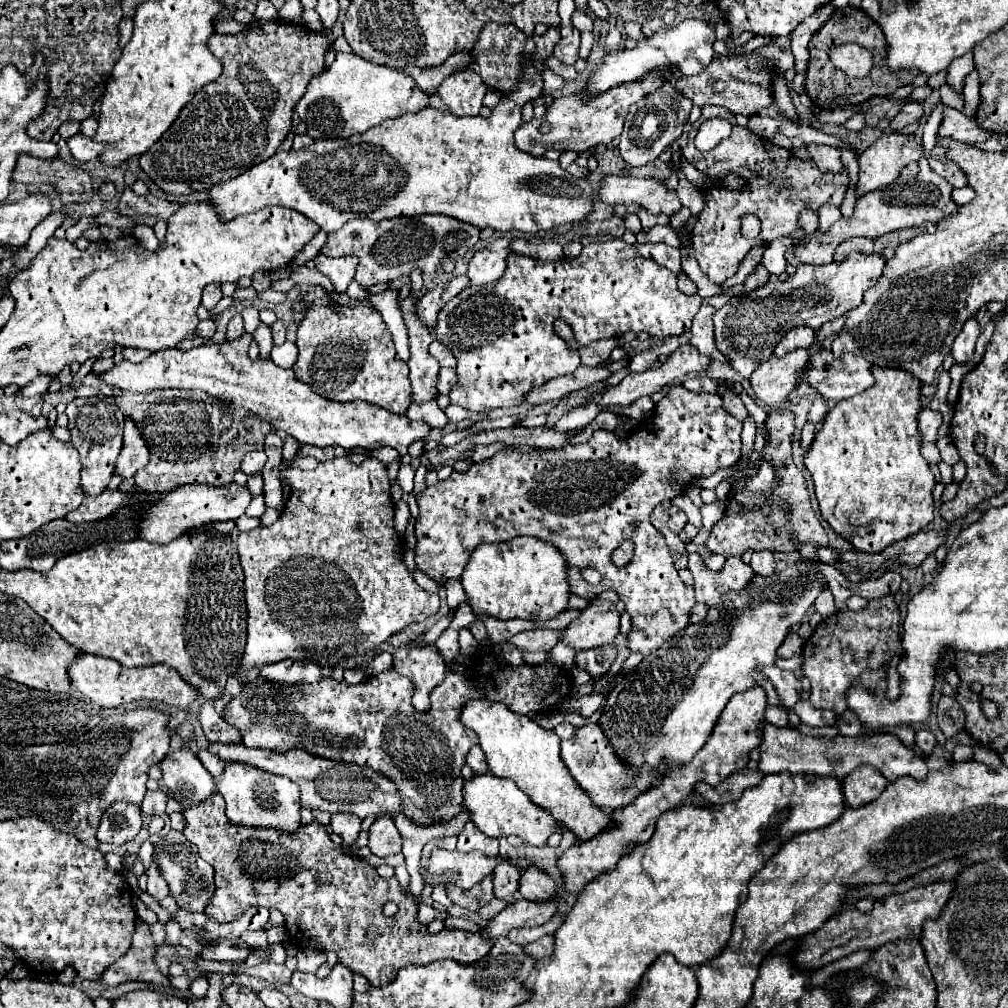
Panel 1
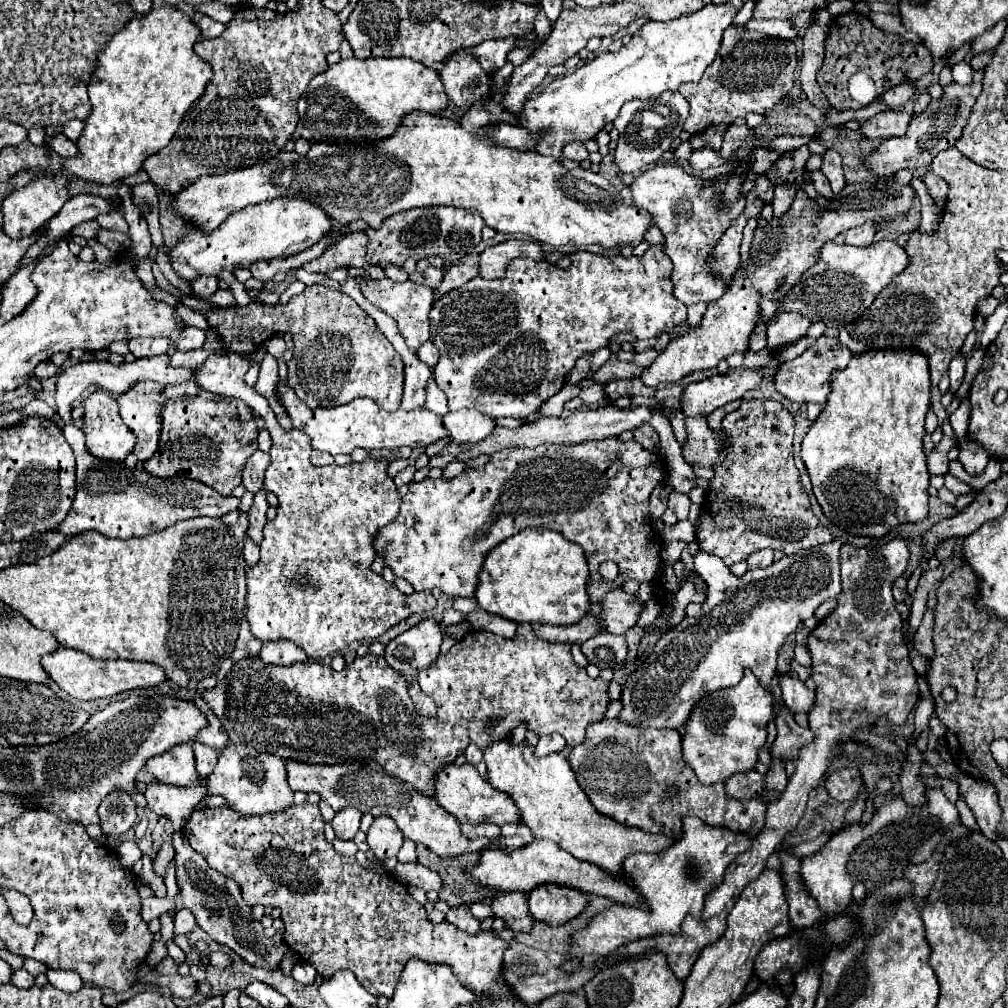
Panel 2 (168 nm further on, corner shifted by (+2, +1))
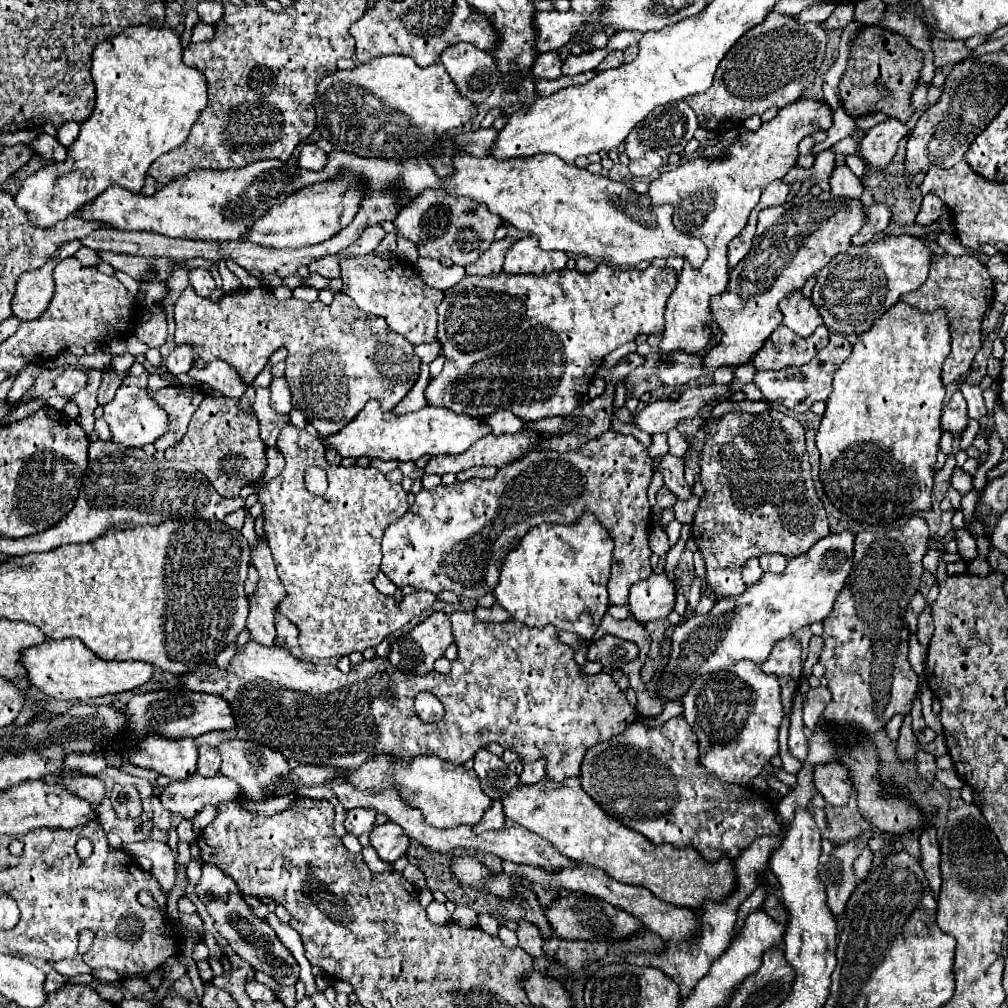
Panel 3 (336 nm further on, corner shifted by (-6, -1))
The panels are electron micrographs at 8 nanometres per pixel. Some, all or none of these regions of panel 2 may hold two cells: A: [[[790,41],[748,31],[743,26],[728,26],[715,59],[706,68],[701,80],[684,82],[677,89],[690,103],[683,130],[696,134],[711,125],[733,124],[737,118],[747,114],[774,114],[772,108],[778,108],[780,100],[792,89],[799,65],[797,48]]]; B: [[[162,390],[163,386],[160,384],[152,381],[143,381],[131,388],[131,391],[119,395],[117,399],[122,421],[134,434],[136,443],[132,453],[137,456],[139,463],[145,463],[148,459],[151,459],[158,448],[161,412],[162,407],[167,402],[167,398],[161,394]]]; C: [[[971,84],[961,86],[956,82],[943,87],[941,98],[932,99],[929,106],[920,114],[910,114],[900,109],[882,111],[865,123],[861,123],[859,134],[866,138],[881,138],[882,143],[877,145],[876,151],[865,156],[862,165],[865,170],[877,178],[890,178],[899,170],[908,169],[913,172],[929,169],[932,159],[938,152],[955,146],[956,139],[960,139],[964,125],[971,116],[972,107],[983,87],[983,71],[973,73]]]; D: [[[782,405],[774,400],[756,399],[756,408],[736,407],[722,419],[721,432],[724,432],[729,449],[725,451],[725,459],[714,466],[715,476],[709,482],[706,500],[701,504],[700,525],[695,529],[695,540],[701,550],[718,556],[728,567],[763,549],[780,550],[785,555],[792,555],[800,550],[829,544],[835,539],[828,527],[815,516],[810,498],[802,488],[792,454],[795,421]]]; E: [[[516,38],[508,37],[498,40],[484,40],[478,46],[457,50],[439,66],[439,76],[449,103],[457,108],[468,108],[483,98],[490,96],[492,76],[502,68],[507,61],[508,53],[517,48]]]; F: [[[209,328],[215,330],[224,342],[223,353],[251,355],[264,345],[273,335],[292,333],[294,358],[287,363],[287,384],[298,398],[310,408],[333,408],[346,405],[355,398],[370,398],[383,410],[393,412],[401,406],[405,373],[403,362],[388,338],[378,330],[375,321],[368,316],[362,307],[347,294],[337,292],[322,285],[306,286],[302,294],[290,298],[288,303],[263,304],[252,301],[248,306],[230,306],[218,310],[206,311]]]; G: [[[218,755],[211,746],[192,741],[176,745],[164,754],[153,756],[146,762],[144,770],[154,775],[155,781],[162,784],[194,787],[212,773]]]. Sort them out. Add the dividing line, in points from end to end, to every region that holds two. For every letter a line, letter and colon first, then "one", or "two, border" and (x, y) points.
A: one
B: one
C: two, border (913, 116), (902, 135), (882, 139)
D: one
E: two, border (464, 50), (470, 53), (491, 76)
F: one
G: two, border (192, 743), (196, 771), (202, 780)

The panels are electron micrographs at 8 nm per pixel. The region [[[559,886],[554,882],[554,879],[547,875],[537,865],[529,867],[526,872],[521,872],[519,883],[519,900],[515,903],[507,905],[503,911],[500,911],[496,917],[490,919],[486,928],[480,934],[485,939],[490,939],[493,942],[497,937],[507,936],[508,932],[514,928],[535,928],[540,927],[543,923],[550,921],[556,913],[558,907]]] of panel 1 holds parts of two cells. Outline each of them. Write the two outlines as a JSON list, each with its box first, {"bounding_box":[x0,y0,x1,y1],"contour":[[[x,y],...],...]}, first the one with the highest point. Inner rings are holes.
[{"bounding_box":[519,865,559,901],"contour":[[[537,865],[521,872],[519,896],[527,901],[553,901],[559,898],[559,886]]]},{"bounding_box":[480,897,559,942],"contour":[[[520,897],[515,903],[507,905],[496,917],[490,919],[488,926],[483,928],[480,934],[494,942],[497,937],[507,936],[514,928],[540,927],[550,921],[556,913],[558,900],[559,898],[550,902],[534,902]]]}]

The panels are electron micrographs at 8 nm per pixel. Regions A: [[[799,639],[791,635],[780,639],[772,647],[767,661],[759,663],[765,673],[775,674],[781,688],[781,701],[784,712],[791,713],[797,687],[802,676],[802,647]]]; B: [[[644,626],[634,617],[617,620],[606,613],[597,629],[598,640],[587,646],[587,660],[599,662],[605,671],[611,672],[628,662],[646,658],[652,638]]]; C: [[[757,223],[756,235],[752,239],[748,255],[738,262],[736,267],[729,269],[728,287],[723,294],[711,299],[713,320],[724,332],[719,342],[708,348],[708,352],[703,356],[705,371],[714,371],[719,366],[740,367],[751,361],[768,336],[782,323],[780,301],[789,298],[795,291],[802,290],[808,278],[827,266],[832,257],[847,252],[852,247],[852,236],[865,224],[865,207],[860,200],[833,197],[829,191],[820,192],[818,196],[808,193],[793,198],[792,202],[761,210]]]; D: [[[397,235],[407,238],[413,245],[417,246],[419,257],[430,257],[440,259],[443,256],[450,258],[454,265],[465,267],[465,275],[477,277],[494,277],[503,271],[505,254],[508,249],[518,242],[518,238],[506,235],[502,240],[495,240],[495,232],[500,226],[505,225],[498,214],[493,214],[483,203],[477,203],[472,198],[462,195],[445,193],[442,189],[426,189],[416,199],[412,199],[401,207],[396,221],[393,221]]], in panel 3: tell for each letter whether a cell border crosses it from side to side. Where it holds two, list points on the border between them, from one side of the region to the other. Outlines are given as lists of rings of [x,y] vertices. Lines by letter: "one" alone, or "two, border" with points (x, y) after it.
A: one
B: two, border (598, 638), (606, 633), (611, 633), (617, 637), (629, 640), (641, 656)
C: one
D: two, border (495, 240), (472, 263), (465, 267)

